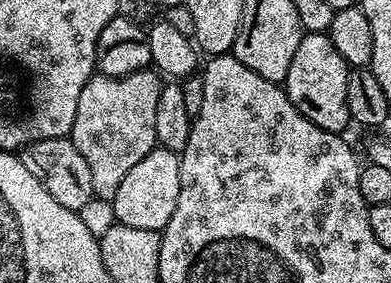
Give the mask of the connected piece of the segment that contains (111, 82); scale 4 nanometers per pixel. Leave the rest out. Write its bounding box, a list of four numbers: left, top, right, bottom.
[69,67,164,200]

